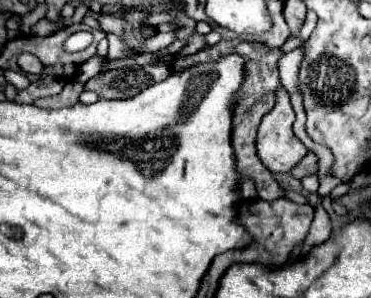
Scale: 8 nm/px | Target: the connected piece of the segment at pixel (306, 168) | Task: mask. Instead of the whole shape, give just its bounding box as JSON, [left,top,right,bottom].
[291,152,318,179]

